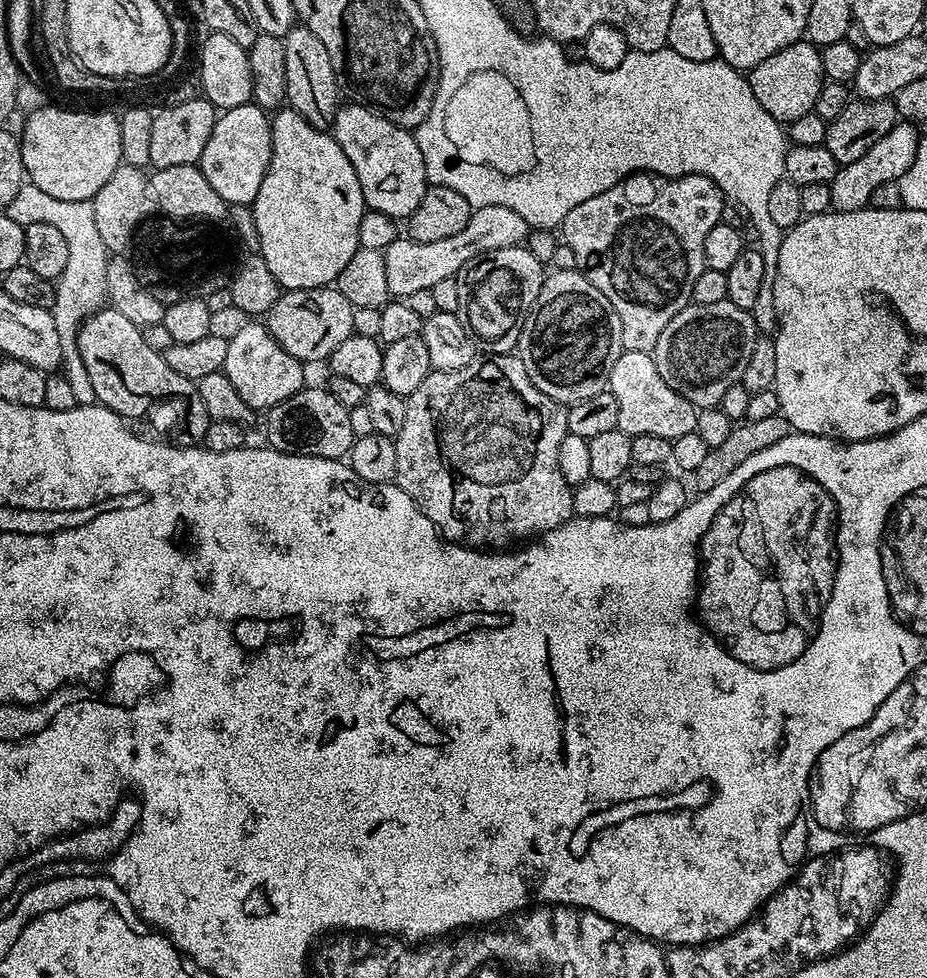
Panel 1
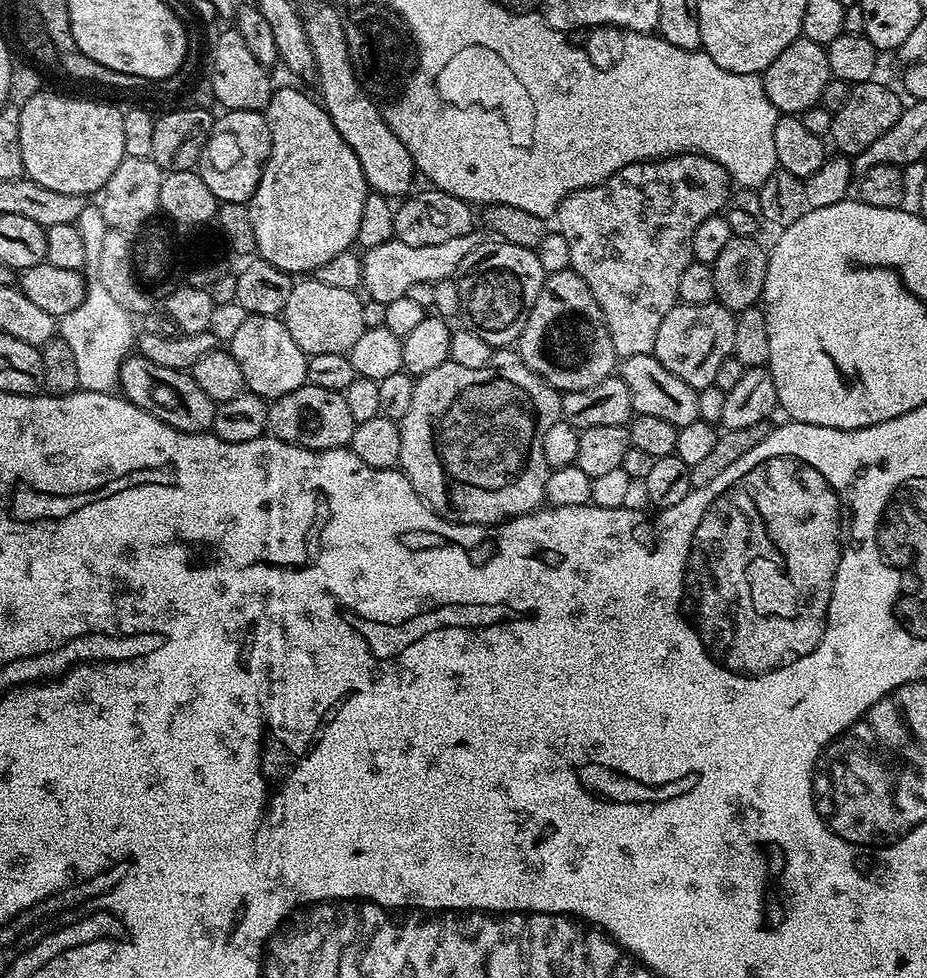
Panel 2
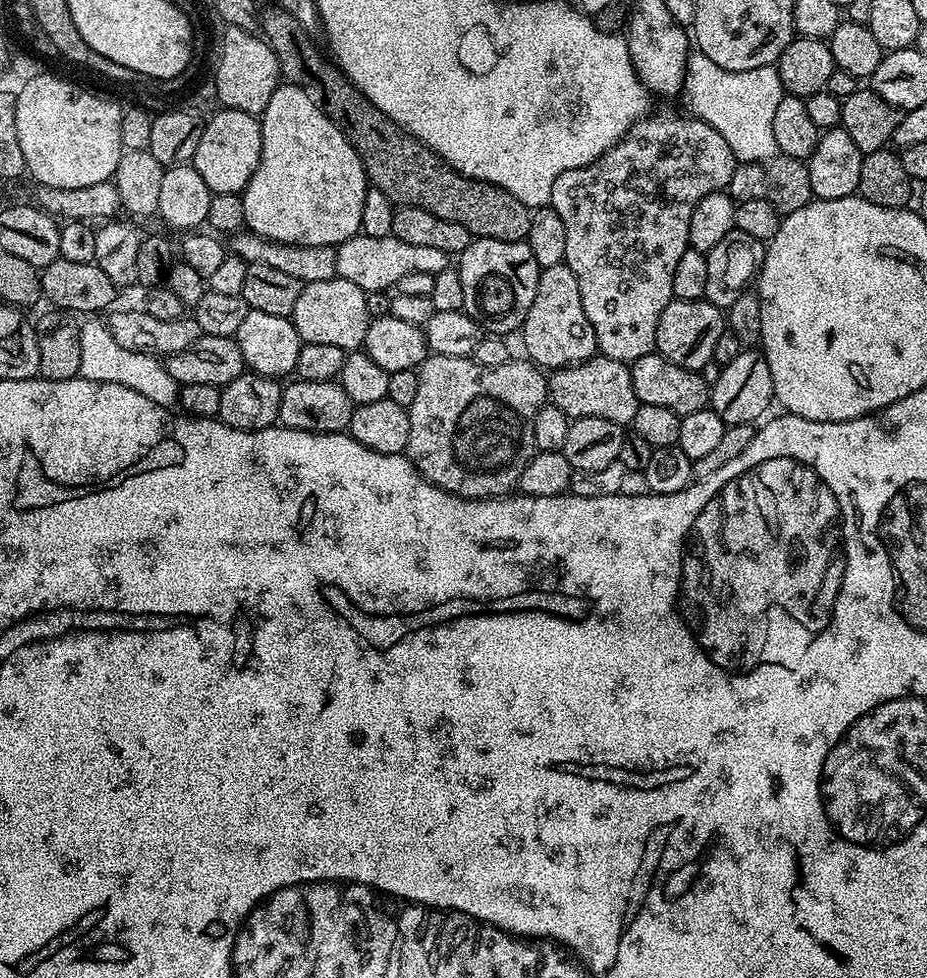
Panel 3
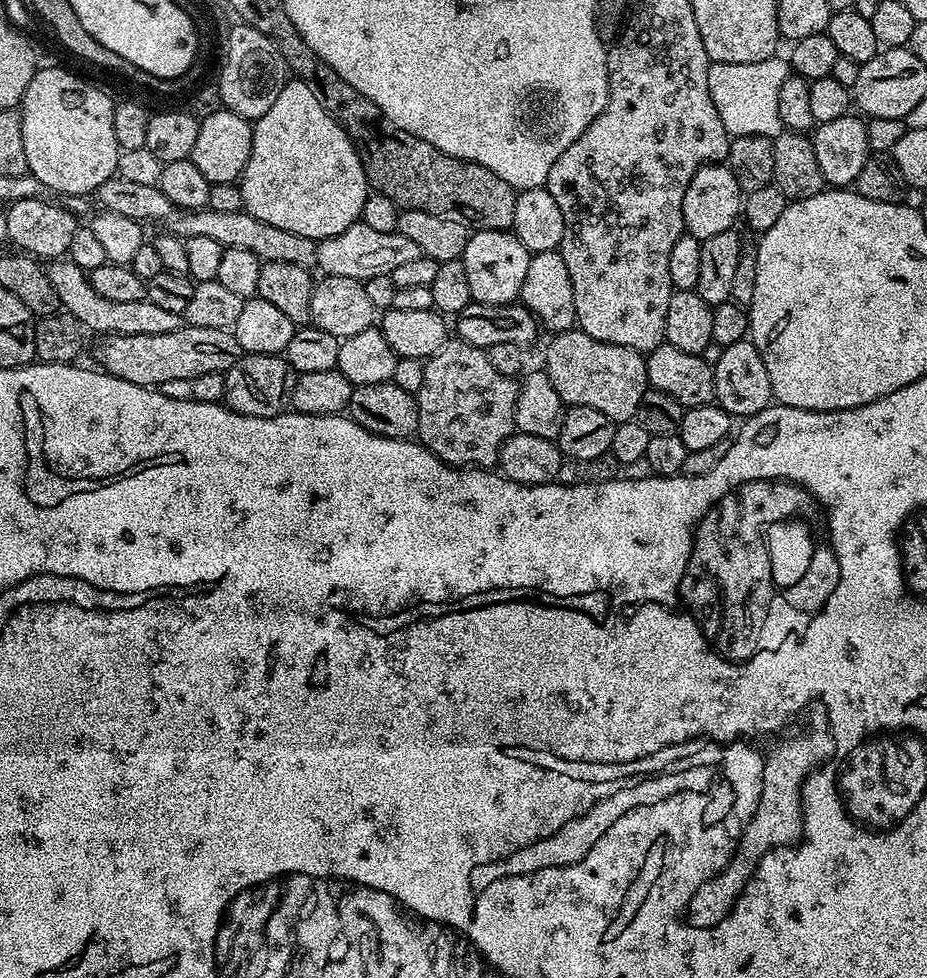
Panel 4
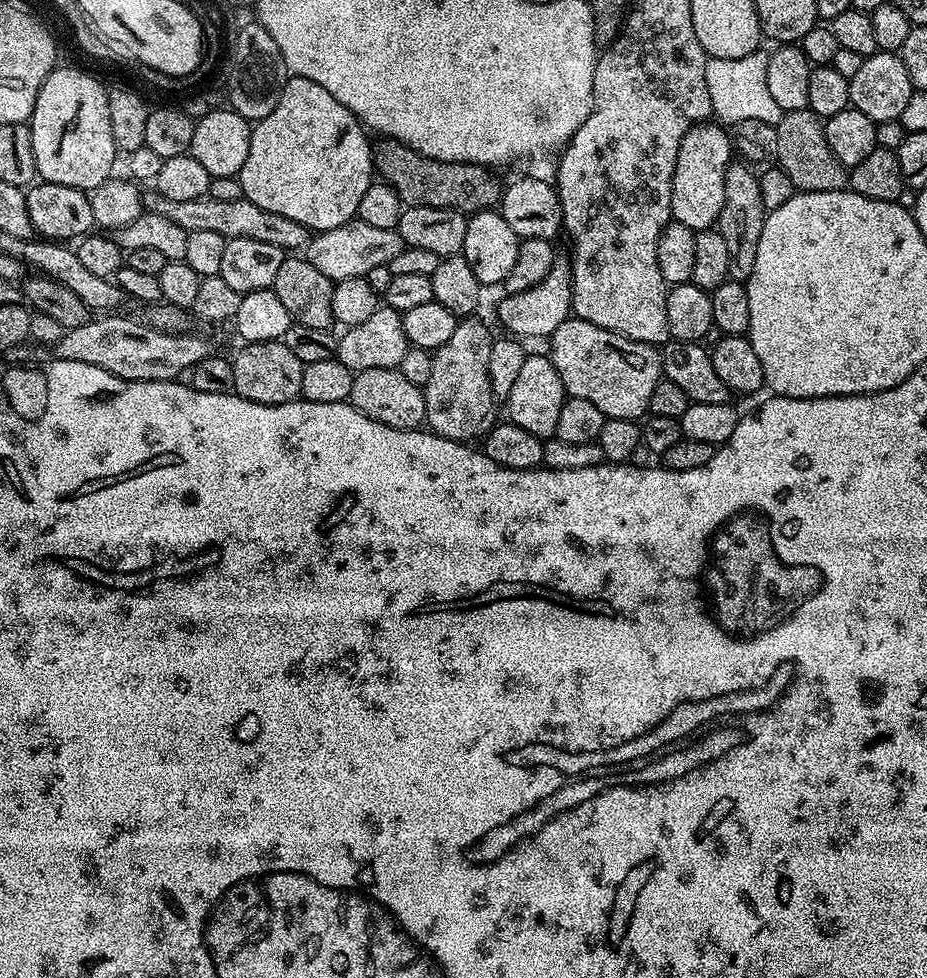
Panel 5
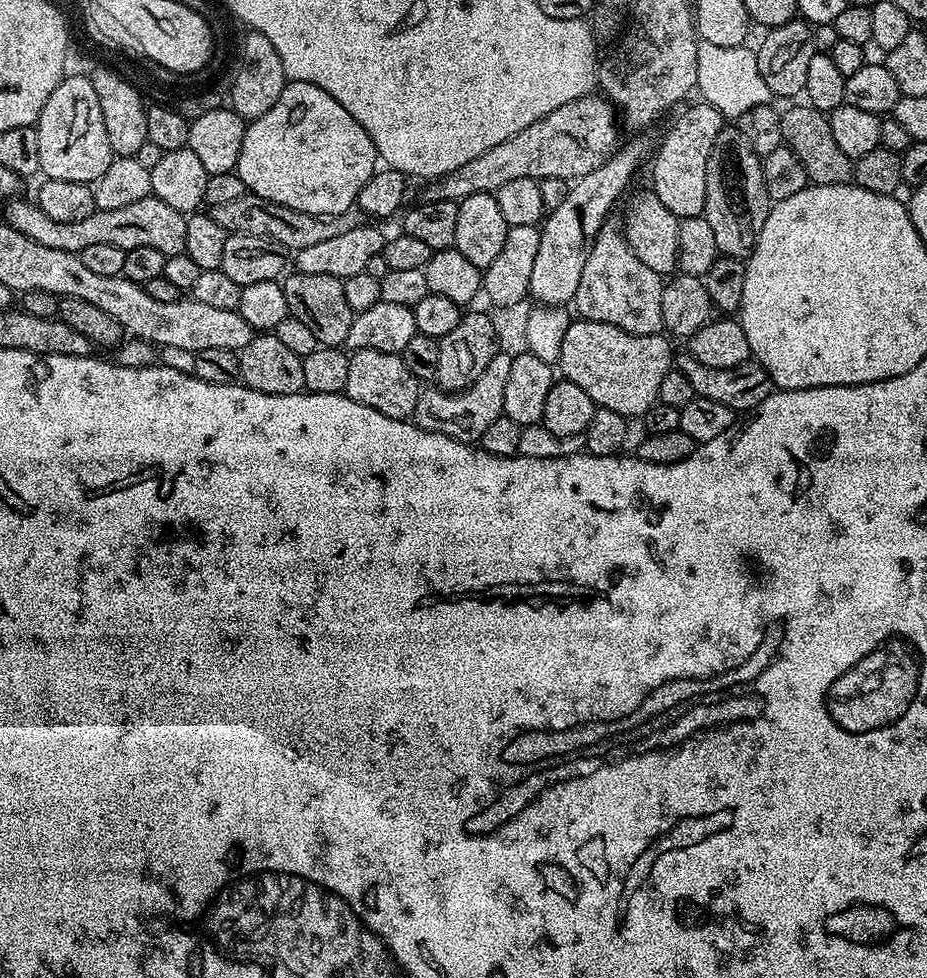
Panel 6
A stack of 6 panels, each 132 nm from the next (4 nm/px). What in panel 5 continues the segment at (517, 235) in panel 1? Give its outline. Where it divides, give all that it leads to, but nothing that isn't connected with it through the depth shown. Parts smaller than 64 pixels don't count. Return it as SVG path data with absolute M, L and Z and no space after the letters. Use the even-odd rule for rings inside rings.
M354 219L349 224L338 226L334 230L315 233L306 245L306 259L315 268L322 270L326 278L333 282L346 278L367 277L374 266L390 263L406 247L404 240L395 228L382 230L378 226L366 226L366 222Z

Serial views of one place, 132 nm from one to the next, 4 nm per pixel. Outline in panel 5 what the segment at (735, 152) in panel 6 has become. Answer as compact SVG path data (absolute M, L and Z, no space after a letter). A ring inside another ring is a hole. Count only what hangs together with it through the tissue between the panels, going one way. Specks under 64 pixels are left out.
M733 162L728 165L724 175L724 201L720 216L715 227L726 242L726 251L730 254L729 277L741 282L747 282L752 277L754 258L758 258L758 238L762 238L762 226L766 209L762 202L760 177L747 163Z

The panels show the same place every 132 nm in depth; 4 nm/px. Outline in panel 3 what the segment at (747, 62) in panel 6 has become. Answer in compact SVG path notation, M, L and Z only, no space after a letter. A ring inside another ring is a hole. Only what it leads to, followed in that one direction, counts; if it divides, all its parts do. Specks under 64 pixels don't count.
M693 51L688 58L688 69L684 75L684 87L682 100L688 103L687 111L696 119L714 126L726 142L730 142L730 150L736 155L737 161L746 163L767 162L777 155L774 142L774 110L778 110L778 102L782 102L785 90L780 81L780 75L775 67L759 68L758 70L746 70L745 72L731 72L722 70L722 66L710 62L699 52Z

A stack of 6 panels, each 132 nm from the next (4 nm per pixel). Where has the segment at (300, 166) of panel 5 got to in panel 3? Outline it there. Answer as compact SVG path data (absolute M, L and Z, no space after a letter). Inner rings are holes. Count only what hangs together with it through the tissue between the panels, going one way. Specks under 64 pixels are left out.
M282 82L277 86L266 110L258 119L262 134L262 154L258 162L258 170L254 170L250 182L244 187L242 193L245 225L251 231L257 232L262 238L283 244L293 244L294 246L339 246L342 242L346 242L352 236L357 235L360 232L360 223L362 222L362 202L366 202L370 181L368 175L364 173L364 164L360 160L360 153L354 150L354 146L344 137L342 130L338 130L338 126L334 126L334 122L330 122L330 118L326 118L326 114L322 114L322 110L318 110L318 106L314 106L314 102L310 102L306 90L287 82Z

